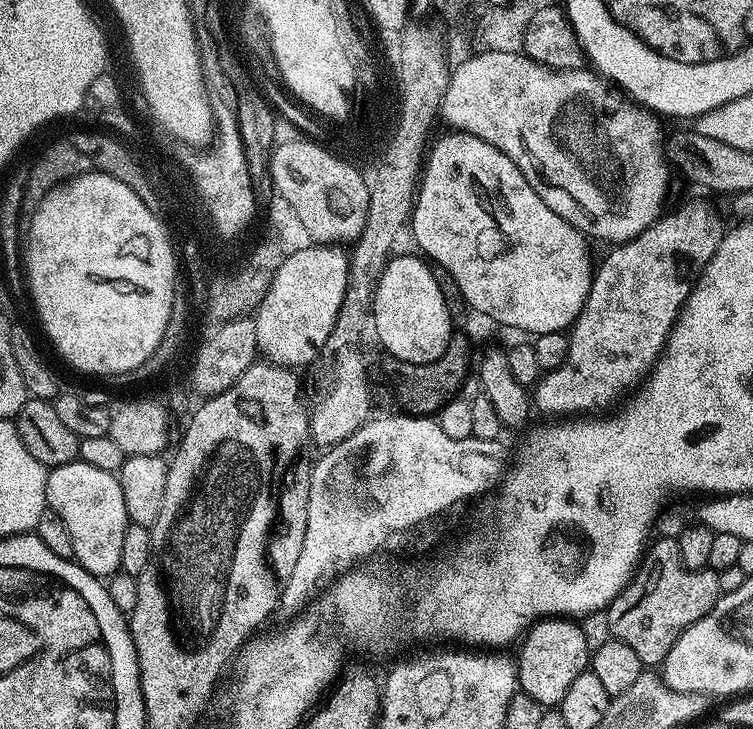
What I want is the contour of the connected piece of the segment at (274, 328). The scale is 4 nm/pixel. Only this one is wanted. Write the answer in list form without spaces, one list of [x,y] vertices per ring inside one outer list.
[[[312,242],[308,246],[309,248],[300,248],[297,252],[289,251],[283,257],[273,281],[270,282],[268,292],[254,312],[256,322],[254,340],[259,351],[266,352],[271,361],[285,366],[308,364],[321,355],[331,331],[334,330],[339,308],[343,304],[343,295],[348,288],[349,253],[347,251],[344,253],[345,249],[335,244]]]

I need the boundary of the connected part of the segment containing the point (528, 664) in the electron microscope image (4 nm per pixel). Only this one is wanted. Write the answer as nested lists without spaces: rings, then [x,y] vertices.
[[[540,618],[540,619],[537,619],[535,623],[533,623],[531,627],[529,627],[527,631],[523,633],[522,639],[519,641],[519,644],[521,643],[520,656],[517,655],[515,657],[516,679],[518,681],[519,691],[525,692],[526,694],[530,694],[530,698],[534,698],[534,702],[543,704],[545,709],[548,709],[548,710],[555,709],[562,702],[562,698],[566,698],[566,690],[570,690],[570,686],[574,686],[574,678],[578,678],[578,674],[582,674],[589,667],[590,644],[588,648],[588,636],[576,624],[579,624],[579,623],[577,623],[577,621],[572,618]]]

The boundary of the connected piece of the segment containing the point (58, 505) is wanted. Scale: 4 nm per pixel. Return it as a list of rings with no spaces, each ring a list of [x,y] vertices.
[[[79,458],[70,464],[63,464],[51,469],[46,482],[47,507],[58,514],[66,522],[66,530],[70,530],[70,539],[74,542],[76,563],[81,564],[91,576],[109,578],[121,571],[122,542],[130,523],[126,514],[126,502],[122,498],[122,486],[113,473],[97,470],[95,466],[83,464]]]

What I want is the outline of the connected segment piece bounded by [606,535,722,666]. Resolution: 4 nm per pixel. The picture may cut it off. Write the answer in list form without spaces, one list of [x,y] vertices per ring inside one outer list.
[[[675,535],[660,536],[647,545],[642,559],[628,585],[612,599],[606,609],[611,639],[626,642],[645,666],[663,665],[674,642],[694,622],[701,620],[721,598],[720,573],[713,568],[688,568],[680,556],[680,541]]]

